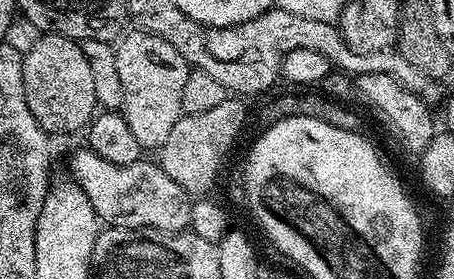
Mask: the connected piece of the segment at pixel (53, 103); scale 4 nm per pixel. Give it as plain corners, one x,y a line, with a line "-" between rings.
56,32
41,34
38,42
29,52
23,53
22,82
26,90
26,106
30,106
30,114
49,134
55,132
76,132
87,129
88,123
98,111
94,94
94,77
90,75
90,62
86,62
83,47
69,36
59,36

